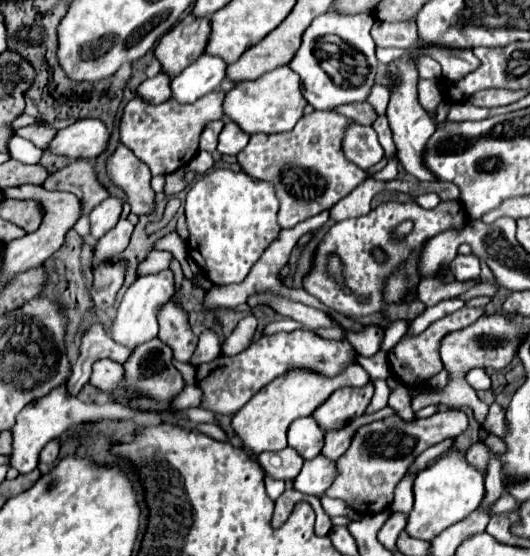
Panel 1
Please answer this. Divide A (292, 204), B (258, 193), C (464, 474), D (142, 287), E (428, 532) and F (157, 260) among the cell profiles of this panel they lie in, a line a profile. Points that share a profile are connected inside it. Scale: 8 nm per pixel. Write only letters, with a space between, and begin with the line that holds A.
A
B
C E
D
F

